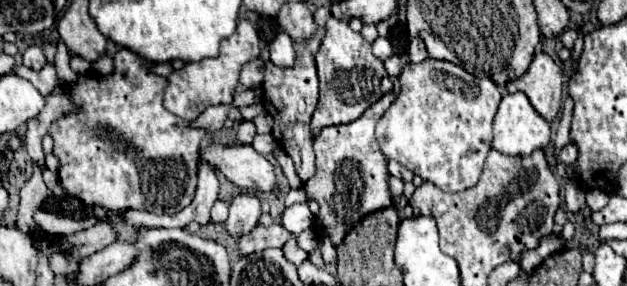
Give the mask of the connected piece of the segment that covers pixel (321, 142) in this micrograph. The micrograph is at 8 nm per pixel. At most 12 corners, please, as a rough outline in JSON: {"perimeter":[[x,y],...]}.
{"perimeter":[[360,120],[316,136],[304,184],[334,246],[366,214],[392,206],[374,124]]}

